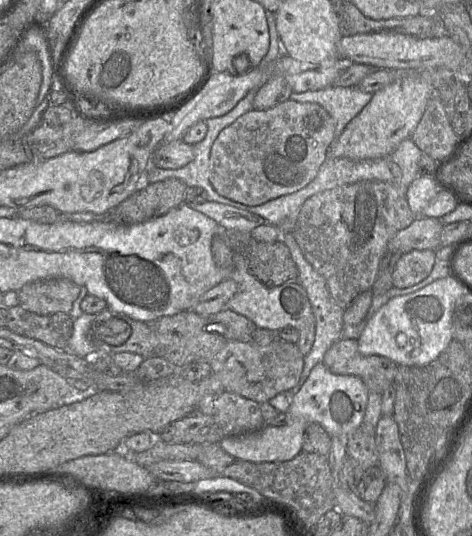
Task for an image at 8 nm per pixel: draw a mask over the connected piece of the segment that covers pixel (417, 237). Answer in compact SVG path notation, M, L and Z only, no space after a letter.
M417 217L389 240L387 251L436 250L440 247L442 228L439 218Z

